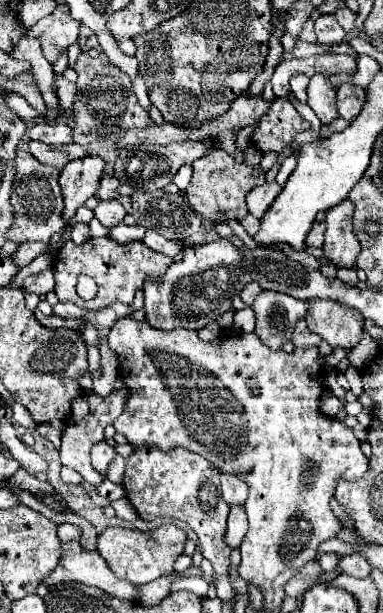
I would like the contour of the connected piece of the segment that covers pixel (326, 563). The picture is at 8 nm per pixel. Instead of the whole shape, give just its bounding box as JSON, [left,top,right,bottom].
[318,552,340,572]

